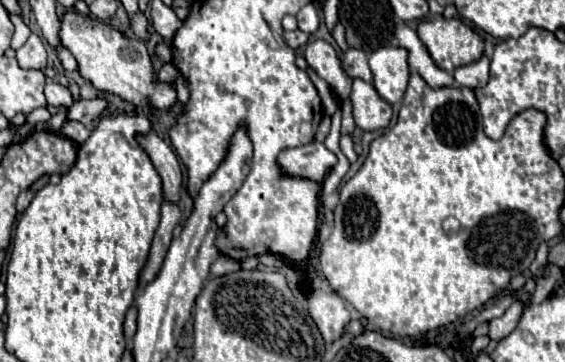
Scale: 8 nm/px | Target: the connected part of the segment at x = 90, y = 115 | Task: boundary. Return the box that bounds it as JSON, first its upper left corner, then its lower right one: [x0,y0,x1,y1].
[67,98,109,128]

